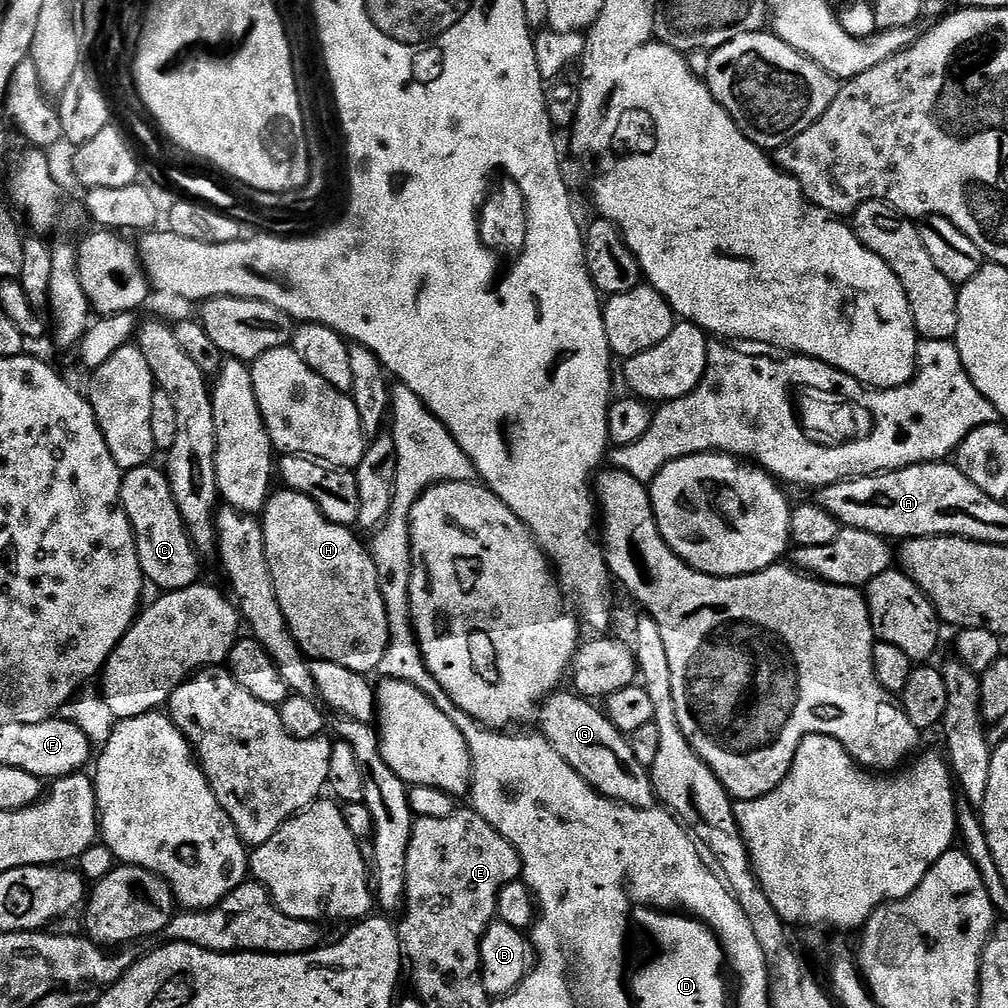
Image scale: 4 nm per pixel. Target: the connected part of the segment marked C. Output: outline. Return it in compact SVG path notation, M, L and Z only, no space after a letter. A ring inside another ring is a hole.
M151 463L127 469L120 482L120 507L132 527L138 550L138 562L144 579L156 590L177 592L201 579L197 549L188 536L182 514L174 502L172 484L163 467L152 468ZM197 556L197 557L196 557Z

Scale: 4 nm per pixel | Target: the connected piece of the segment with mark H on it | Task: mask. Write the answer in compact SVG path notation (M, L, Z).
M286 487L273 491L268 497L262 513L262 527L266 562L278 594L278 606L282 606L288 629L300 651L312 660L334 662L346 666L346 670L375 673L388 649L388 619L382 590L378 590L378 570L365 541L363 544L351 527L327 520L306 494Z

